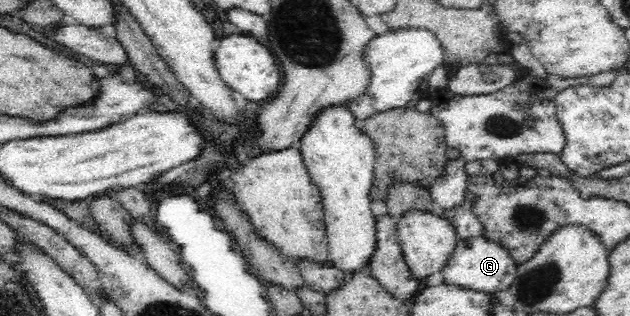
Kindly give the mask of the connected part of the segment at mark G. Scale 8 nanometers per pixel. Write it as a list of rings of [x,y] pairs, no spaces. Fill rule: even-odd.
[[[481,234],[471,238],[458,239],[447,264],[440,272],[445,283],[494,293],[505,290],[513,284],[517,265],[517,261],[511,257],[511,251],[499,239],[489,239]]]

